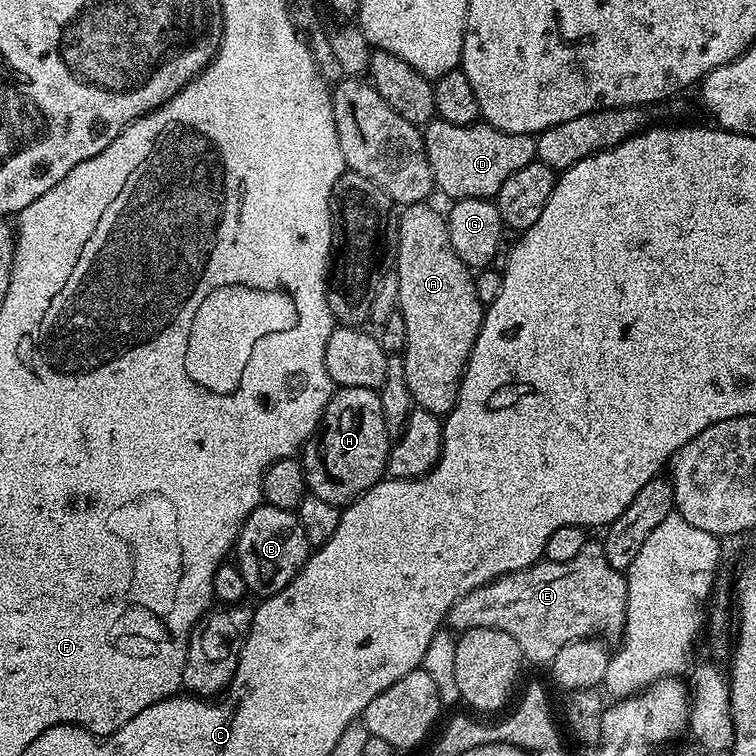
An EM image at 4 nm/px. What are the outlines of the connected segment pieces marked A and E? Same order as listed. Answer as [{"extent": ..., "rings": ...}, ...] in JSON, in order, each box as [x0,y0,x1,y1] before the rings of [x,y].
[{"extent":[394,202,486,418],"rings":[[[428,202],[409,204],[399,213],[394,245],[394,256],[396,252],[394,275],[398,282],[396,295],[398,311],[406,322],[406,346],[402,353],[406,386],[410,390],[415,407],[430,410],[430,414],[443,418],[456,405],[460,393],[460,380],[464,376],[464,368],[468,364],[472,347],[480,333],[486,306],[476,293],[473,273],[462,262],[462,258],[454,254],[454,246],[450,246],[445,213],[431,208],[430,205]]]},{"extent":[446,542,626,665],"rings":[[[589,542],[578,550],[576,557],[570,558],[570,562],[537,562],[475,588],[450,609],[446,624],[457,633],[468,628],[502,630],[518,642],[525,661],[547,665],[562,646],[575,640],[619,637],[626,621],[625,573],[606,562],[606,554],[599,543]]]}]

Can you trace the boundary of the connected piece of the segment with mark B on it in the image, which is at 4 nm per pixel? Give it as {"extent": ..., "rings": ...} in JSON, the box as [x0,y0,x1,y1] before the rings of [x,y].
{"extent":[234,503,310,598],"rings":[[[265,503],[246,518],[234,545],[234,563],[249,593],[257,592],[260,598],[273,596],[286,587],[300,573],[300,567],[308,561],[309,555],[310,545],[299,515]]]}

